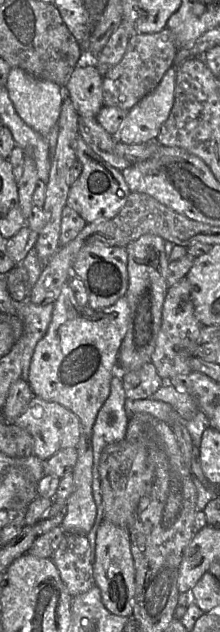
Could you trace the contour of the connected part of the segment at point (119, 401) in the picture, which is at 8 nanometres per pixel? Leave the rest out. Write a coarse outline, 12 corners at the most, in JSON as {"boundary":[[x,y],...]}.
{"boundary":[[113,377],[92,435],[91,489],[96,519],[86,535],[95,560],[103,520],[98,471],[102,450],[125,438],[128,417],[121,377]]}

